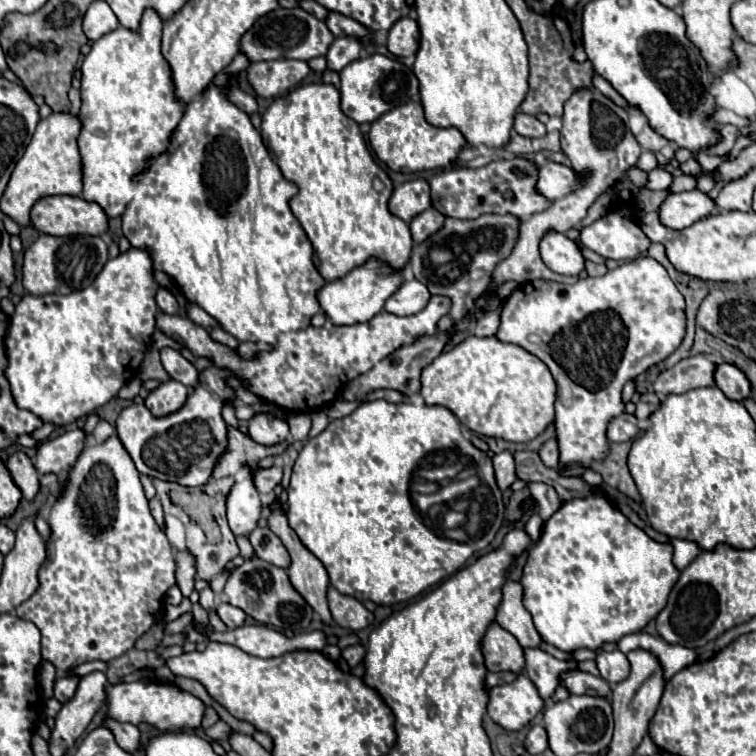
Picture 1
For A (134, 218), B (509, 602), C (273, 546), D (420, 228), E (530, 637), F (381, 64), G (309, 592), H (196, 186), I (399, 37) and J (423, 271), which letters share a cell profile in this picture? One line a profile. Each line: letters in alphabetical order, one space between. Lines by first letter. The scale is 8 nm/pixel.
A H
B E
C
D
F
G
I
J

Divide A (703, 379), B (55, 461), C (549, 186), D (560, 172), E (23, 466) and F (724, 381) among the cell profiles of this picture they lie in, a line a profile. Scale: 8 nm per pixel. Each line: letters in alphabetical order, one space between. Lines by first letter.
A
B
C D
E
F

